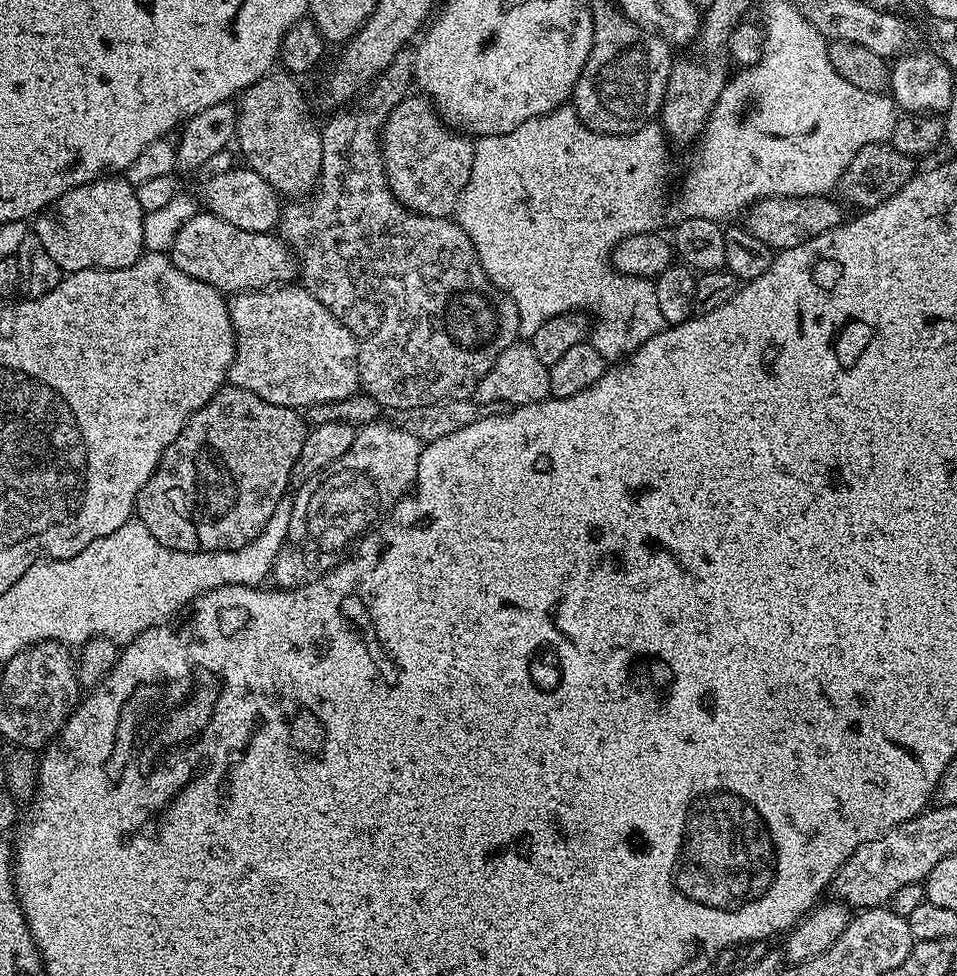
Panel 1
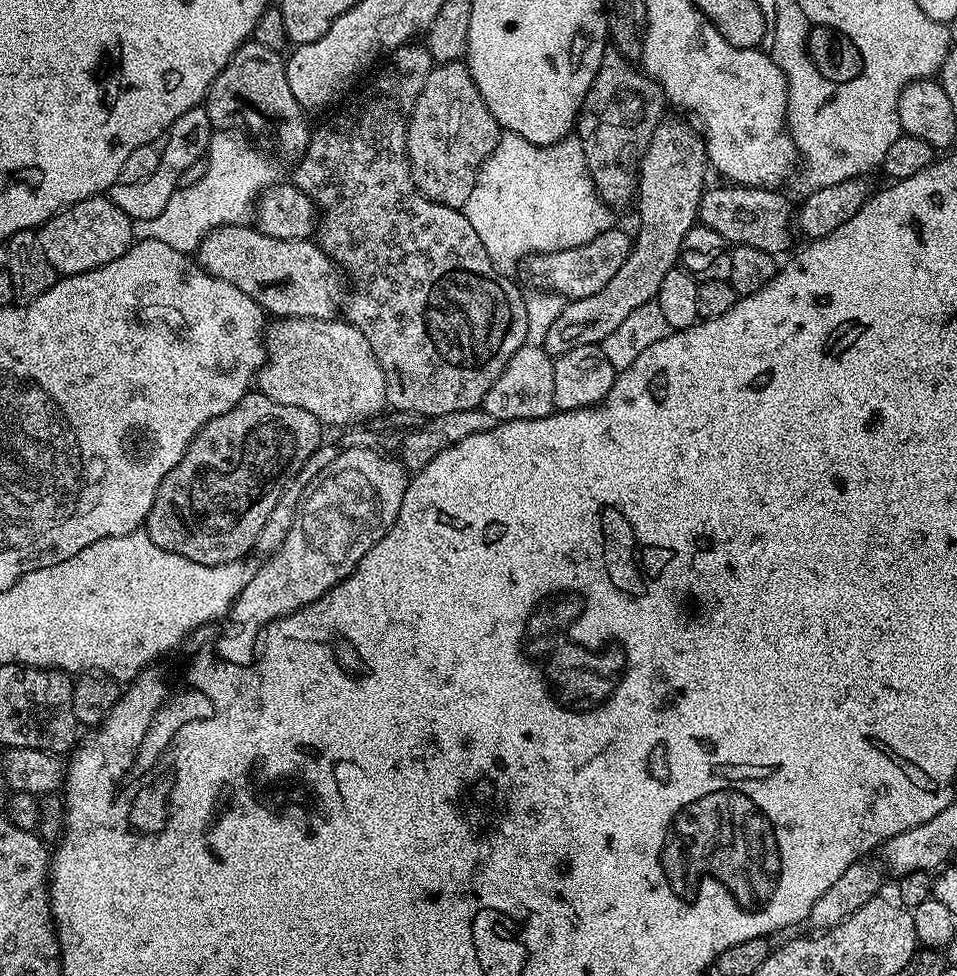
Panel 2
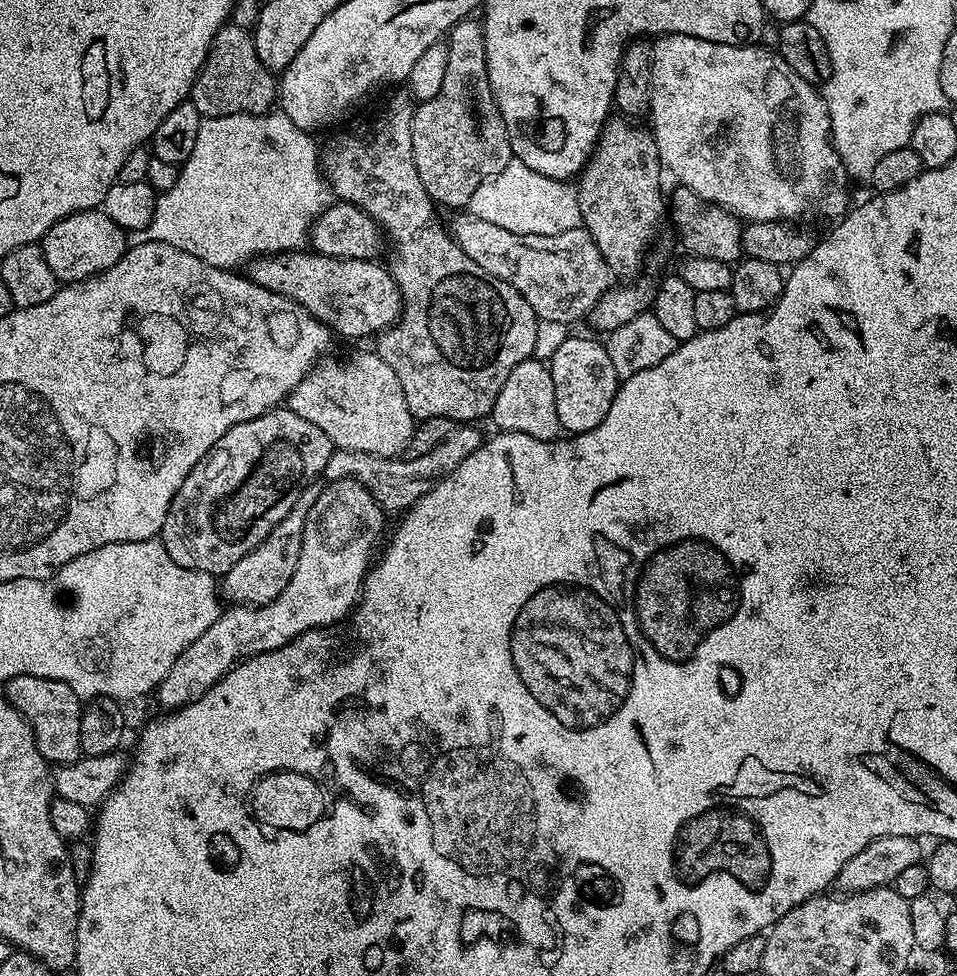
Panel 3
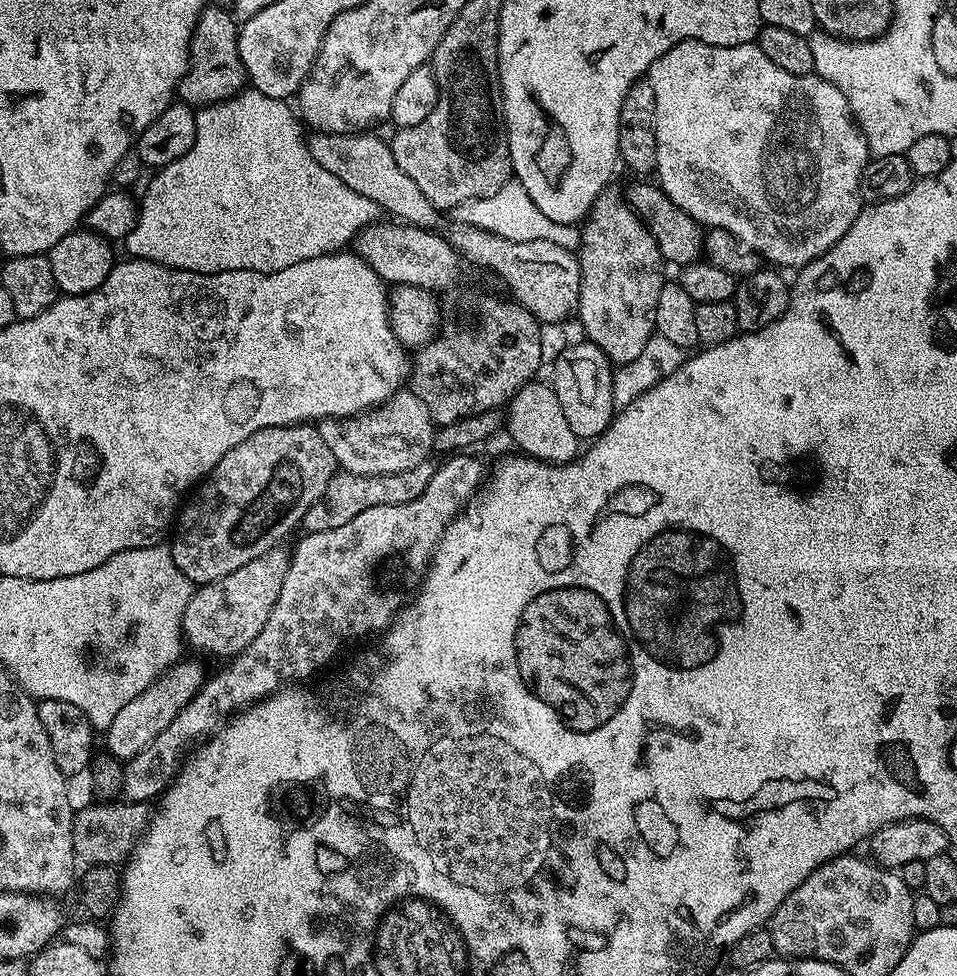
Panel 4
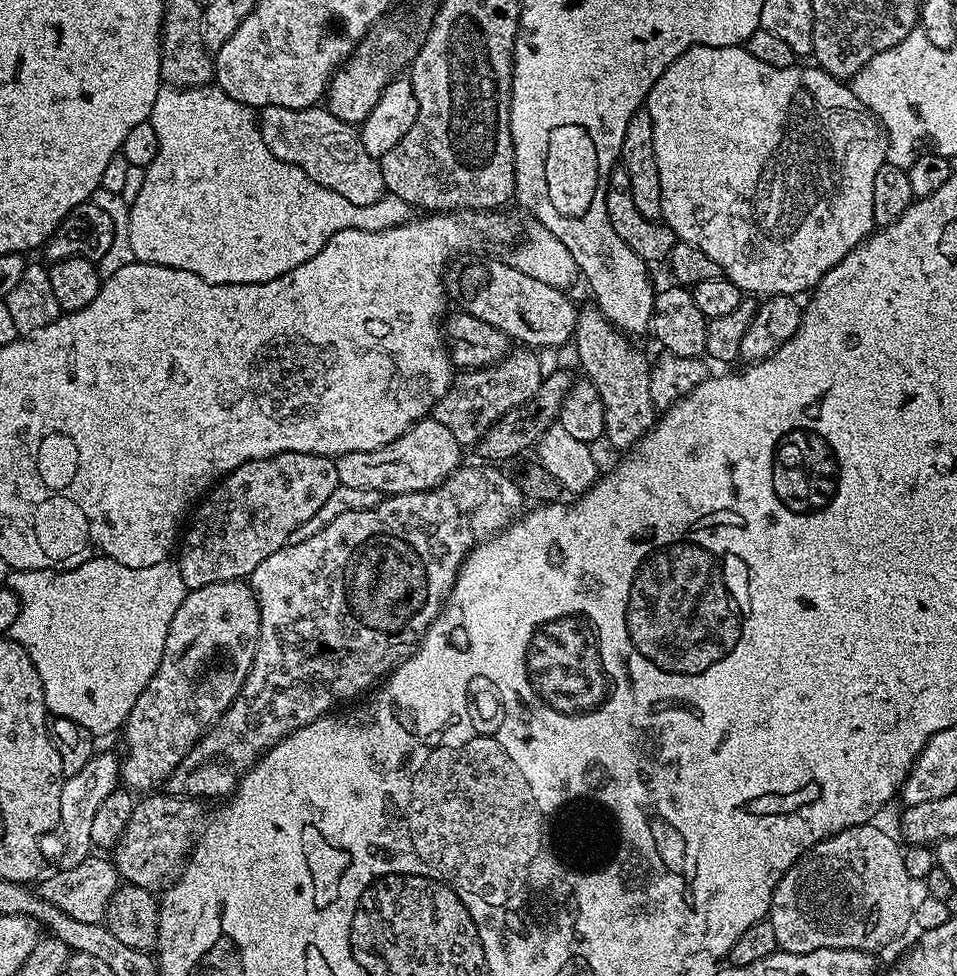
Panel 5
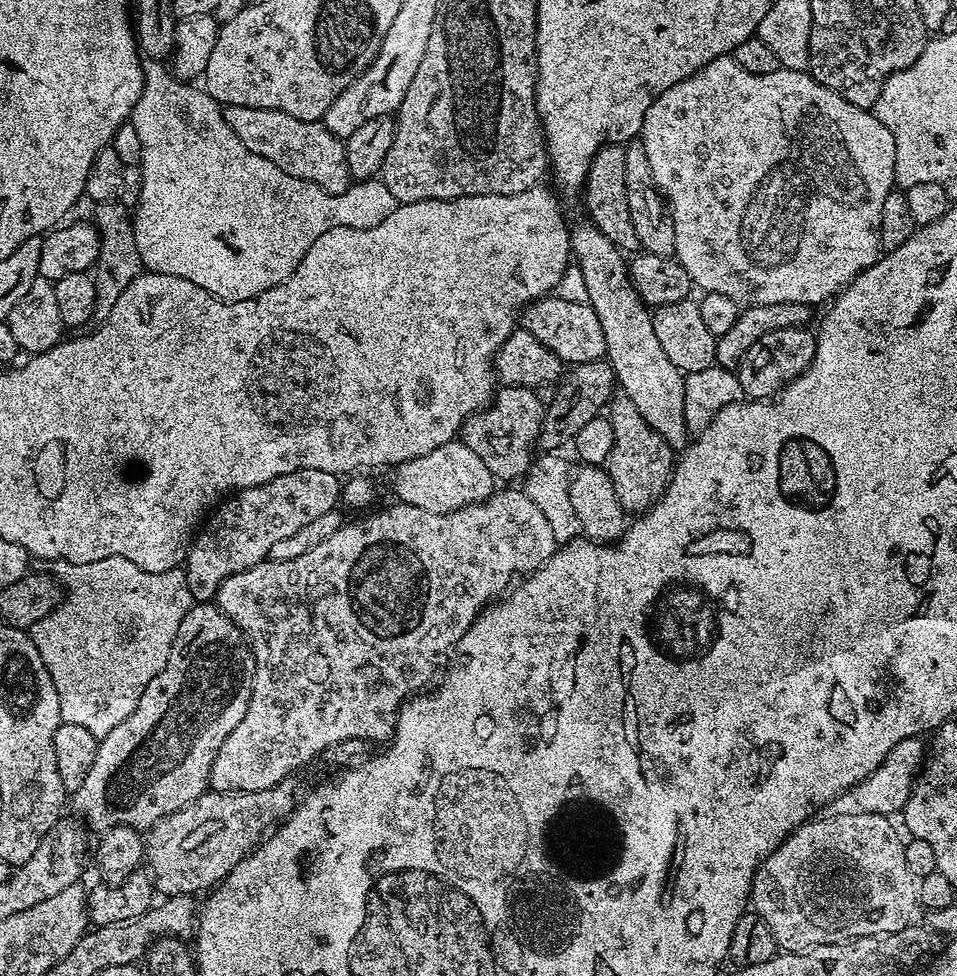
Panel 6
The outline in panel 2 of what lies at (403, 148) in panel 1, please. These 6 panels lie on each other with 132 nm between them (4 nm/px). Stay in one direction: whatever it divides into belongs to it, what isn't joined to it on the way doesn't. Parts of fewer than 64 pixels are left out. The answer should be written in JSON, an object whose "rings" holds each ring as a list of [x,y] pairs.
{"rings":[[[437,63],[430,78],[426,78],[426,86],[422,86],[422,94],[418,94],[418,102],[408,123],[408,161],[420,193],[442,206],[463,209],[474,190],[478,170],[486,162],[494,146],[498,146],[501,135],[500,124],[494,114],[490,114],[467,63]]]}

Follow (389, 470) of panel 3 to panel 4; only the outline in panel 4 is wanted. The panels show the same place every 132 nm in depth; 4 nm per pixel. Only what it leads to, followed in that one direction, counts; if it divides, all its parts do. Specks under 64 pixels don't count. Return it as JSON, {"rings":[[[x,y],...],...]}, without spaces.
{"rings":[[[425,462],[398,474],[385,476],[363,476],[343,470],[337,471],[333,476],[330,486],[326,486],[324,496],[310,510],[306,510],[302,528],[305,533],[325,532],[338,526],[346,526],[350,518],[362,514],[362,510],[370,510],[370,506],[398,506],[402,502],[414,502],[422,490],[435,474],[437,465]]]}

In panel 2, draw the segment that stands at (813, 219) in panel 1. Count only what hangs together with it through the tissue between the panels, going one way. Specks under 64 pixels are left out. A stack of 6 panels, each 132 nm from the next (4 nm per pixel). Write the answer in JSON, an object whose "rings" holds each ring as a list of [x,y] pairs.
{"rings":[[[724,186],[728,188],[712,188],[709,187],[705,191],[704,196],[700,200],[700,206],[698,209],[698,220],[703,227],[714,230],[718,234],[722,234],[722,238],[727,240],[729,245],[735,246],[737,244],[745,244],[746,246],[754,246],[754,250],[766,250],[773,254],[781,254],[780,252],[787,253],[789,251],[788,243],[792,240],[792,232],[794,236],[794,204],[791,204],[786,197],[783,196],[783,191],[780,190],[771,190],[767,188],[745,188],[743,186]]]}

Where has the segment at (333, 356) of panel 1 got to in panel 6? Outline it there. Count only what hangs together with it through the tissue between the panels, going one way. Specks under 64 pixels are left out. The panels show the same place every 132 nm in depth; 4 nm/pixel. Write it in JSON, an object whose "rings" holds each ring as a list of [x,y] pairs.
{"rings":[[[460,438],[438,446],[438,450],[430,450],[430,454],[422,454],[422,458],[397,464],[391,472],[392,488],[399,503],[418,506],[418,510],[431,510],[434,514],[446,514],[467,504],[477,504],[494,491],[494,477],[486,470],[486,462],[482,462]]]}

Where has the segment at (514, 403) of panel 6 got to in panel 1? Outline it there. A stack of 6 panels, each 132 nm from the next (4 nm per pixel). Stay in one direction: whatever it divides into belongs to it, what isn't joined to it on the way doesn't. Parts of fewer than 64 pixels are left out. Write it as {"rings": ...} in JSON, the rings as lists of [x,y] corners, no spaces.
{"rings":[[[402,50],[394,58],[394,62],[390,62],[386,70],[379,72],[375,80],[355,100],[333,111],[336,113],[320,128],[322,166],[326,174],[321,175],[320,181],[307,196],[293,199],[281,207],[278,225],[280,239],[291,248],[296,258],[299,283],[307,292],[314,294],[314,298],[318,298],[318,302],[322,302],[322,306],[326,306],[326,310],[330,310],[330,314],[334,314],[334,318],[338,318],[338,322],[342,322],[342,326],[346,326],[346,330],[350,330],[350,334],[355,338],[356,369],[360,375],[362,392],[375,400],[381,409],[392,408],[391,410],[396,412],[410,410],[414,406],[430,406],[443,400],[466,400],[475,397],[478,382],[482,382],[486,370],[490,370],[490,366],[498,362],[498,354],[502,354],[502,350],[517,343],[522,332],[518,306],[514,306],[507,292],[488,277],[486,270],[482,270],[478,254],[462,226],[458,226],[455,219],[447,216],[423,216],[411,212],[402,202],[398,202],[398,198],[390,190],[384,169],[384,153],[380,151],[380,141],[390,110],[394,110],[394,106],[398,106],[398,102],[402,102],[404,97],[409,95],[411,88],[408,87],[413,87],[415,70],[415,51]]]}

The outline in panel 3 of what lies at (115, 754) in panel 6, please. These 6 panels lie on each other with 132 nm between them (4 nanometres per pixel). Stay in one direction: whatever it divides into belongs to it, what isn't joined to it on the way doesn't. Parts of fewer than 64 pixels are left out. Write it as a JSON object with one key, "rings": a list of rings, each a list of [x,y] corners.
{"rings":[[[319,479],[311,480],[302,490],[298,502],[290,506],[290,514],[270,530],[270,534],[246,558],[234,562],[230,570],[222,577],[222,596],[225,601],[235,602],[237,605],[259,606],[274,602],[282,590],[290,582],[294,574],[294,566],[298,566],[298,558],[302,554],[302,532],[306,526],[306,518],[310,514],[310,506],[320,497],[322,484]]]}

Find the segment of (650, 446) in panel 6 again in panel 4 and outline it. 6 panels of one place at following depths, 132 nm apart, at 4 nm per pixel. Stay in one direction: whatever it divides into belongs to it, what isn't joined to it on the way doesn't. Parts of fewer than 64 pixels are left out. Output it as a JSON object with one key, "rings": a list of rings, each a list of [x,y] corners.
{"rings":[[[606,190],[599,196],[582,224],[578,245],[580,298],[575,315],[580,316],[580,324],[588,335],[587,343],[598,346],[613,365],[619,366],[634,362],[656,332],[656,307],[658,294],[666,282],[666,261],[651,230],[638,219],[625,197],[612,191]]]}

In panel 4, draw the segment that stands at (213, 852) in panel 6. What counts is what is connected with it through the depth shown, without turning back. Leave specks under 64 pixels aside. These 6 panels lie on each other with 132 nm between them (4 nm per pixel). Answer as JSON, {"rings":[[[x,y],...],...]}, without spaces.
{"rings":[[[96,802],[73,815],[71,841],[77,859],[88,866],[116,866],[123,863],[143,835],[152,817],[149,803]]]}

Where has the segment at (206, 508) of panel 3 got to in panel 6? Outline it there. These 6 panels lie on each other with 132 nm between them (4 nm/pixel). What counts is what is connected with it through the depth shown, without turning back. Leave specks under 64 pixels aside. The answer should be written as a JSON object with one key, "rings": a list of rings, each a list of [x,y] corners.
{"rings":[[[294,470],[270,482],[262,482],[262,486],[241,488],[219,501],[197,531],[182,565],[193,601],[211,601],[226,578],[242,574],[242,570],[250,570],[250,566],[267,560],[270,549],[281,538],[298,534],[302,526],[316,521],[321,514],[333,511],[341,500],[342,480],[337,473]]]}

